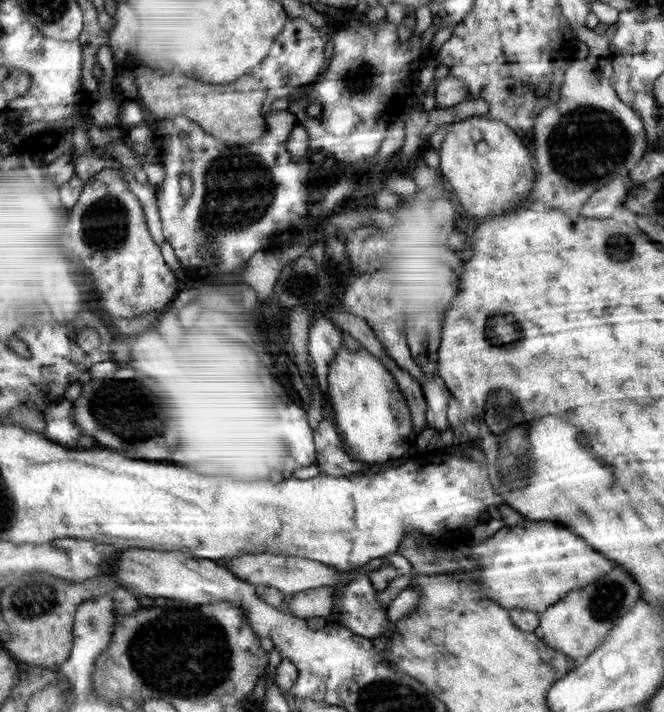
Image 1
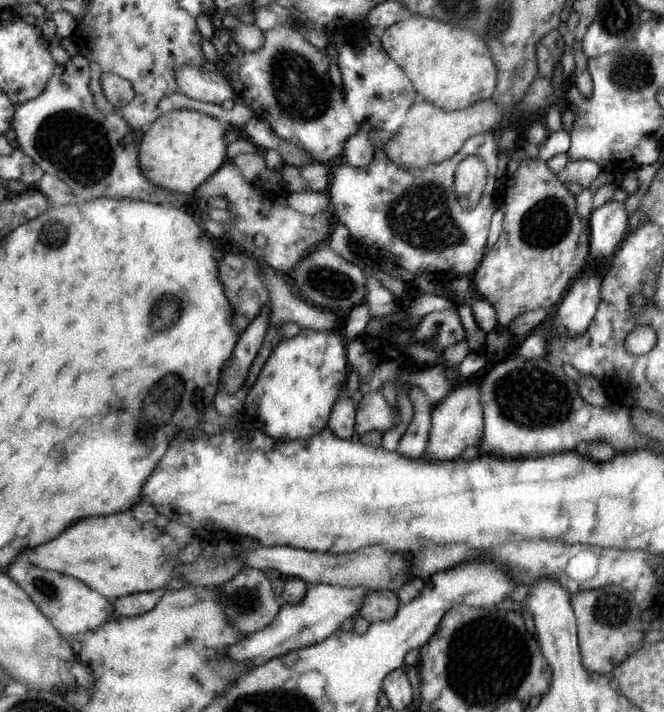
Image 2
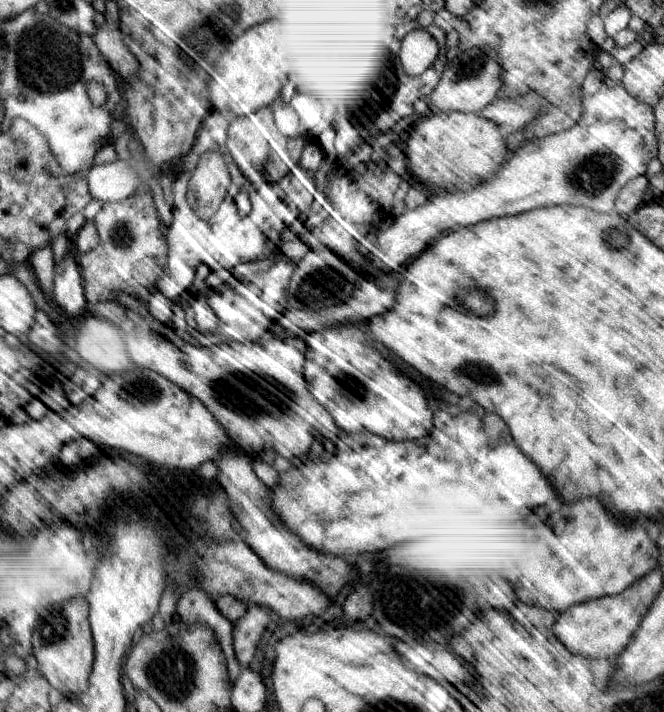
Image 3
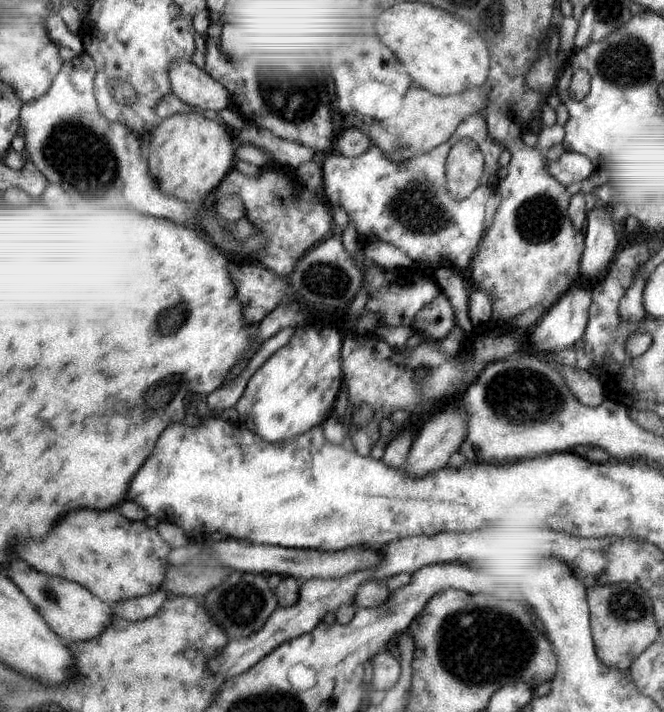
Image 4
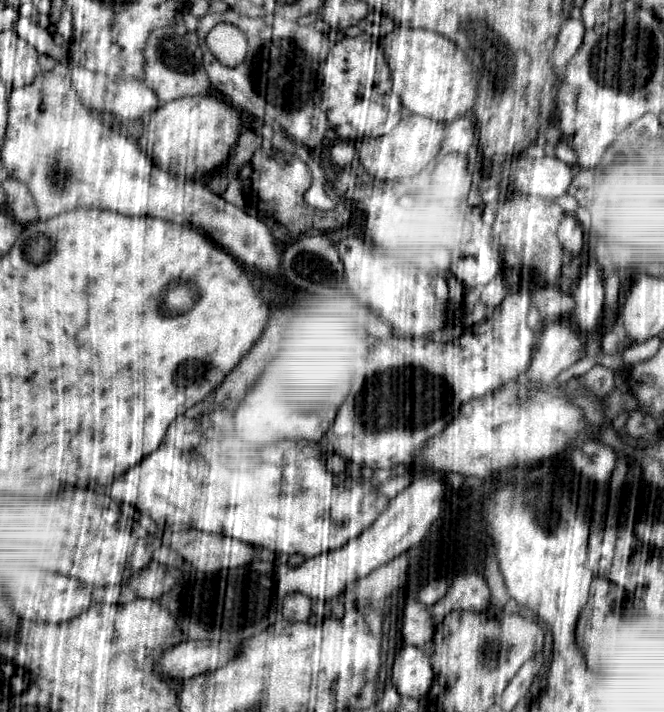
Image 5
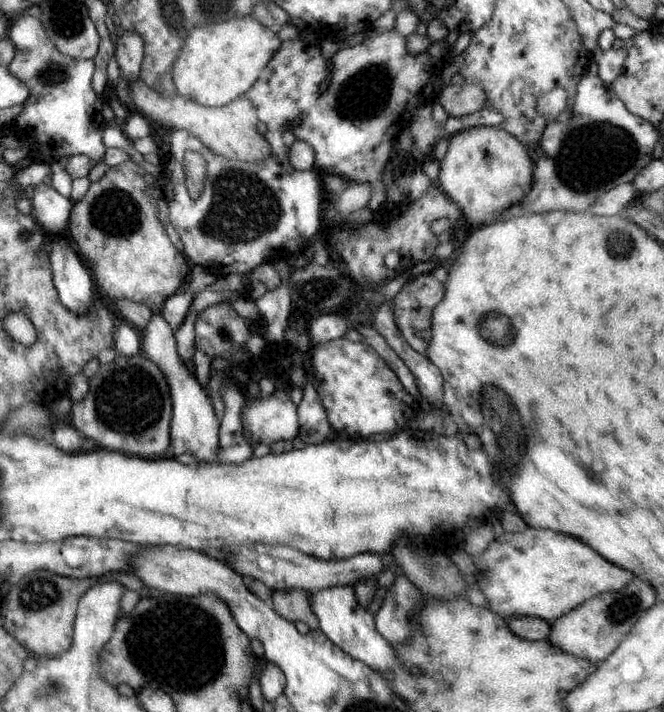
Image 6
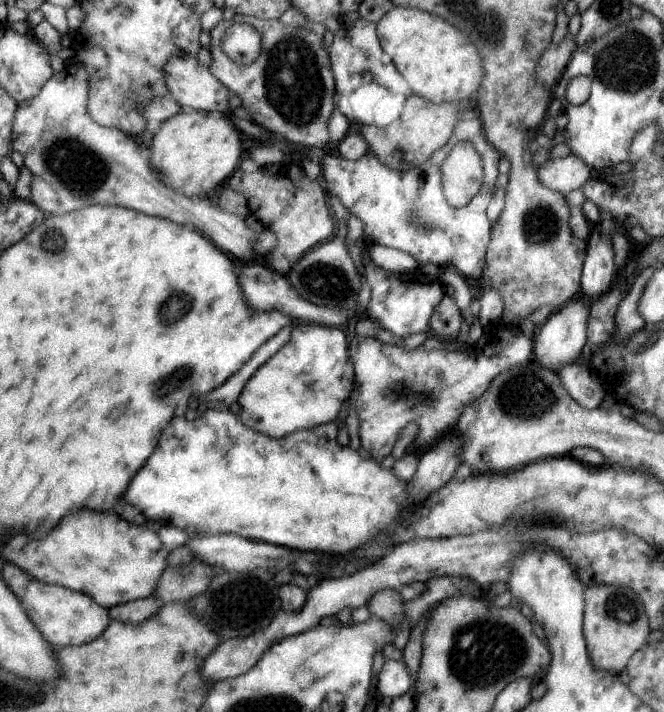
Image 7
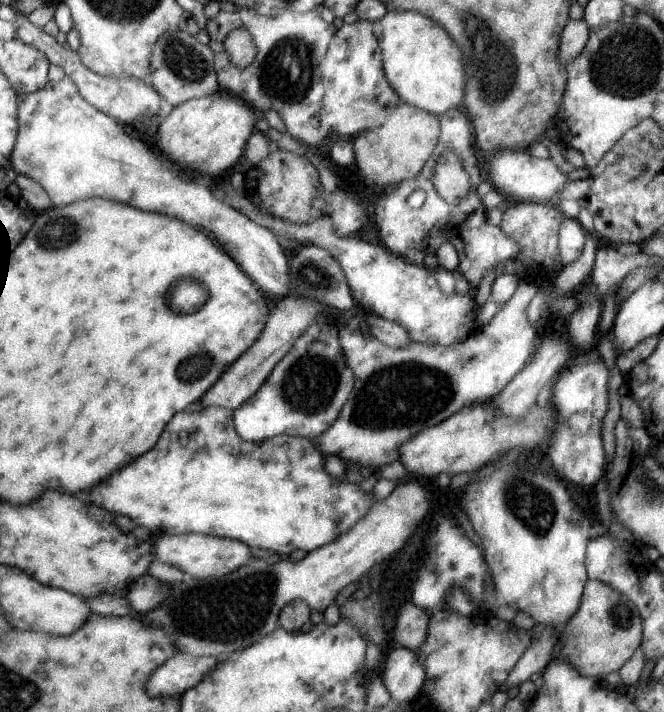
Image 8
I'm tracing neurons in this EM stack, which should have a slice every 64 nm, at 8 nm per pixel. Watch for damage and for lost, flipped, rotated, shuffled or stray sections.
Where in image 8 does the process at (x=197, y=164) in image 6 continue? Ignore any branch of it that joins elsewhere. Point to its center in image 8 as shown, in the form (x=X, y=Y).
(x=451, y=182)

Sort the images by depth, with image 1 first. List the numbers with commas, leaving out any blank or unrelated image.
1, 6, 2, 4, 7, 3, 5, 8

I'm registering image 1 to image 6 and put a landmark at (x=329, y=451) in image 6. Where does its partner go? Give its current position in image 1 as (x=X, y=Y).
(x=346, y=479)

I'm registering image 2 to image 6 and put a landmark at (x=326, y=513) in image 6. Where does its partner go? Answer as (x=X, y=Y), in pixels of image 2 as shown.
(x=331, y=512)

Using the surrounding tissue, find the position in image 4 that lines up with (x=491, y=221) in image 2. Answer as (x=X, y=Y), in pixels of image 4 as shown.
(x=487, y=209)

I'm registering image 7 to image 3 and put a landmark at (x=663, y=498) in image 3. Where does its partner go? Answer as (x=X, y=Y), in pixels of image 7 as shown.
(x=2, y=500)

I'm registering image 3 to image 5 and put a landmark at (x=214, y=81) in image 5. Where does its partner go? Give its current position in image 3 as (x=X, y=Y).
(x=429, y=91)

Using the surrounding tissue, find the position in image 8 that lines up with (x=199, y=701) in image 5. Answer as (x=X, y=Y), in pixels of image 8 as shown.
(x=205, y=711)

